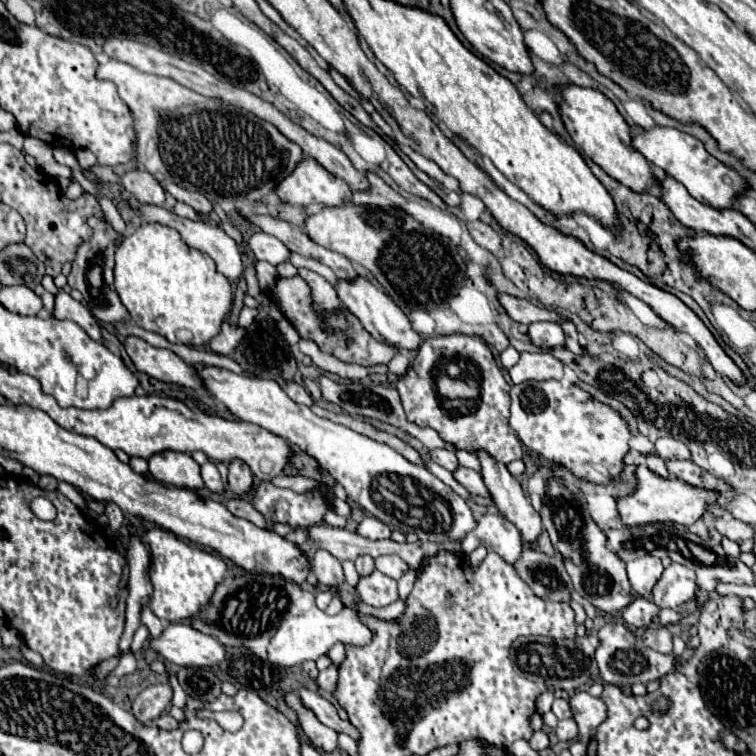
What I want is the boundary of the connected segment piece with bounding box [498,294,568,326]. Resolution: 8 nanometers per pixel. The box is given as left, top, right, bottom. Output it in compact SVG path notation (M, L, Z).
M500 294L498 296L502 306L506 308L506 312L520 324L532 324L532 322L540 322L540 320L546 320L546 322L556 322L556 324L562 324L566 322L568 318L560 316L558 312L554 310L548 310L548 308L538 308L536 304L524 300L524 298L514 298L514 296L508 296L508 294Z

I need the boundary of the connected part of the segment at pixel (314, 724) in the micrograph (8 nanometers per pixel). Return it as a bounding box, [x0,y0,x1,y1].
[286,694,338,752]

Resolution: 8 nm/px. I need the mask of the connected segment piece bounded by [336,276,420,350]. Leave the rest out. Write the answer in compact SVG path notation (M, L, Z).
M356 276L354 280L338 280L336 292L338 292L338 298L342 300L342 304L360 320L360 324L376 340L398 346L402 350L416 350L420 346L420 336L412 330L408 316L380 288L376 288L368 278Z

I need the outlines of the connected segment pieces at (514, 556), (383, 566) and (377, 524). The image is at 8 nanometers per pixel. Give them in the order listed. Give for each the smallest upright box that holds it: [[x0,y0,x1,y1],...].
[[462,514,522,564],[376,556,408,580],[356,516,390,540]]

